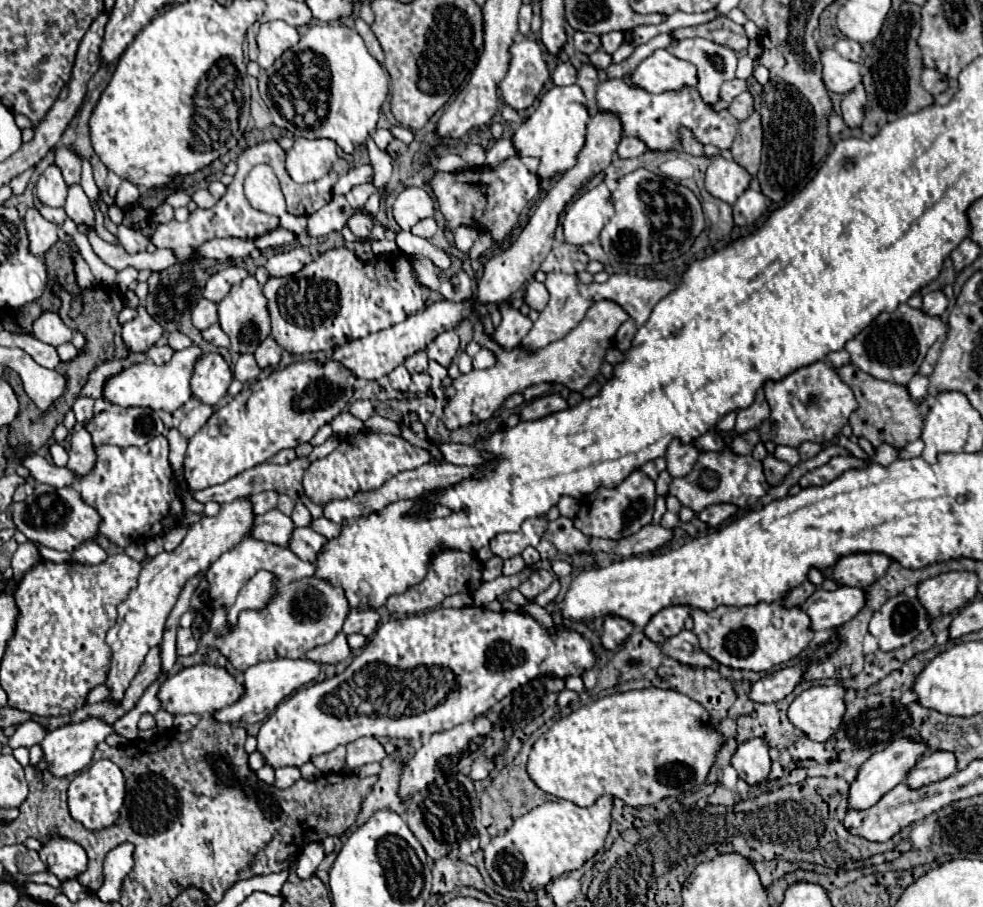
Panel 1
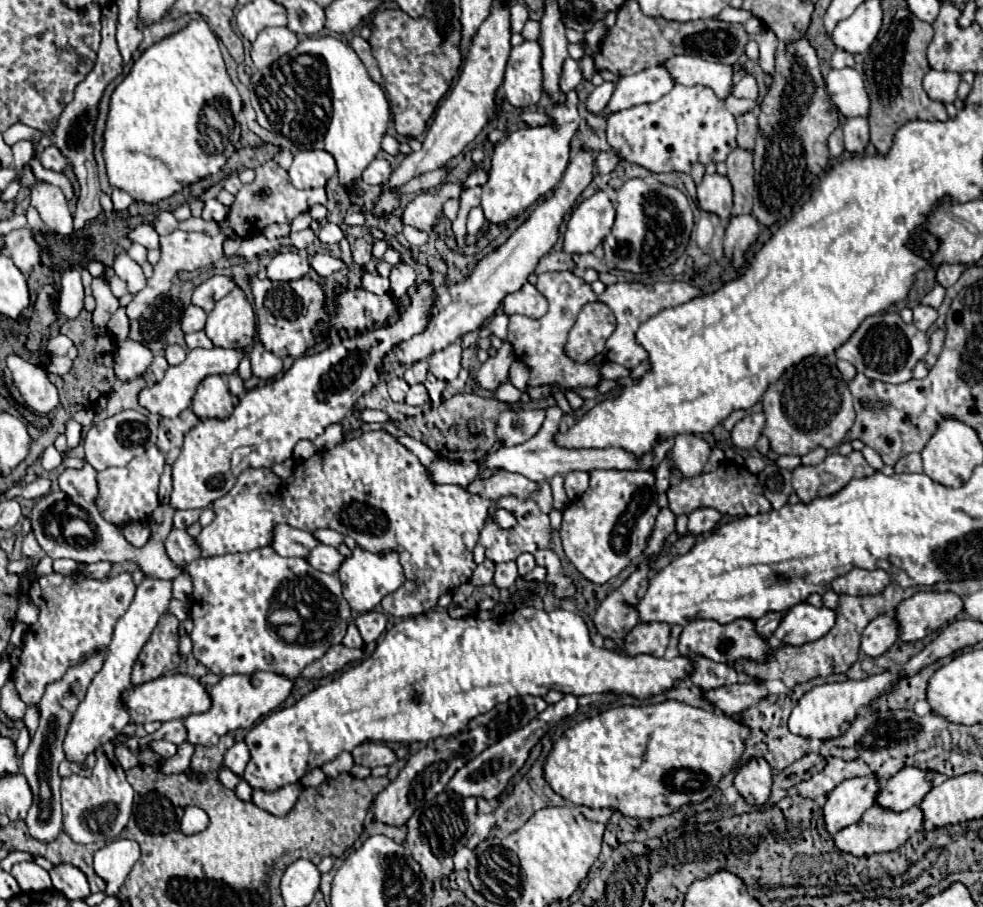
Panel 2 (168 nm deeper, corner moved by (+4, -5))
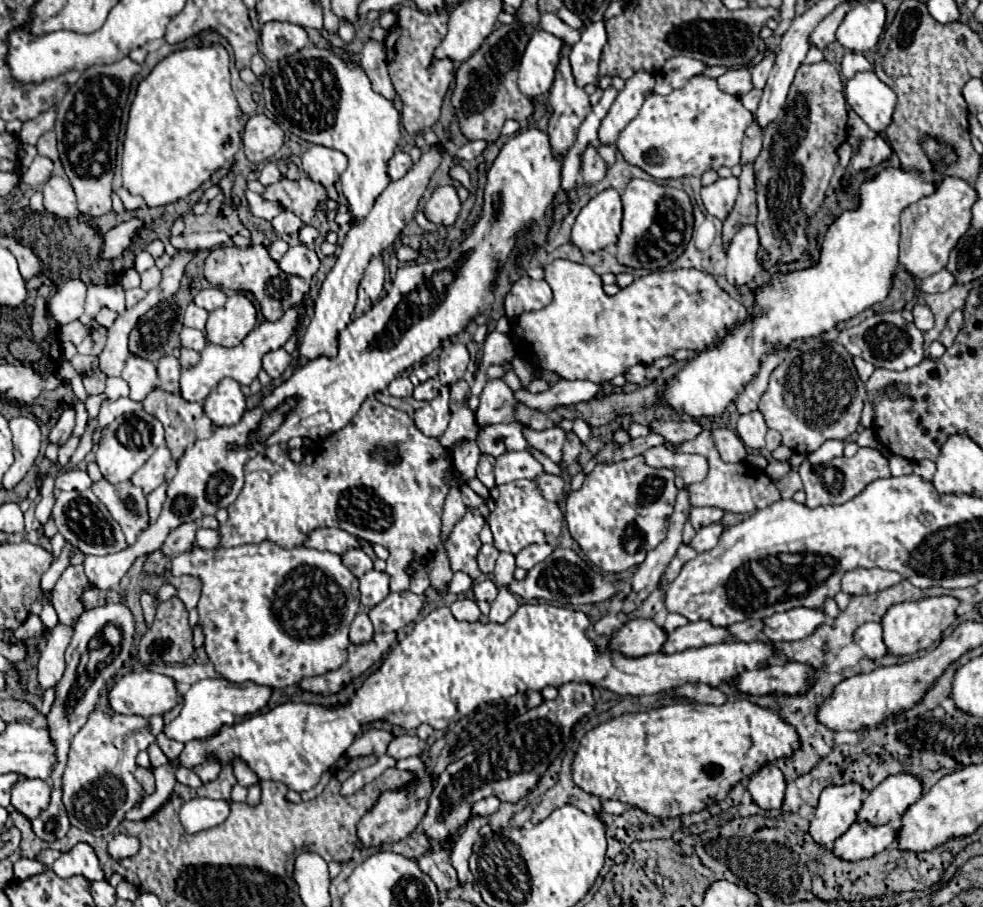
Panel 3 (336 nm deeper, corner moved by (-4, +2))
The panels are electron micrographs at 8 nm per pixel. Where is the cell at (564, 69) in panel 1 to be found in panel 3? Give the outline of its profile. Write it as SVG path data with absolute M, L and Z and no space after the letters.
M597 20L583 30L581 40L573 46L569 60L573 68L573 78L577 86L597 82L597 64L601 56L601 48L607 42L605 36L605 20Z

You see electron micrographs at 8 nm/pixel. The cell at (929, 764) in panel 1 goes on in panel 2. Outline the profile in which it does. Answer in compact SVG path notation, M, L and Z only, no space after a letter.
M903 767L891 779L887 779L879 793L877 805L889 811L907 811L921 803L921 799L931 791L931 783L925 779L925 771L917 767Z

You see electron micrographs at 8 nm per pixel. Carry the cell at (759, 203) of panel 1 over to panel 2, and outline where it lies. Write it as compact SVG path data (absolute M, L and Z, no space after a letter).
M737 215L731 217L727 229L725 229L725 257L729 259L733 269L739 269L745 263L745 255L749 247L759 237L759 223L753 215Z

